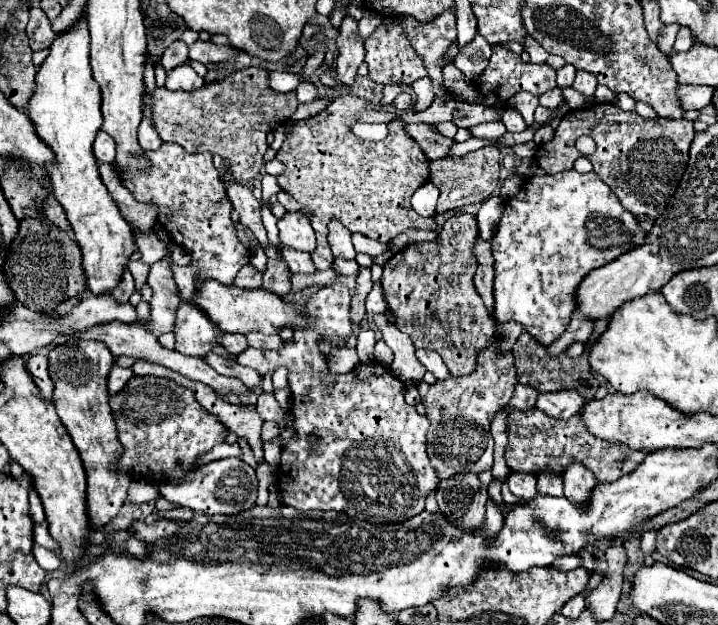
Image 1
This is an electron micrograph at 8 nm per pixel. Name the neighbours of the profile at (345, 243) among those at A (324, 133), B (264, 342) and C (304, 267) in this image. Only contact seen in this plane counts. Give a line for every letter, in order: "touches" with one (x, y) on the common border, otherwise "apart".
A: touches (327, 237)
B: apart
C: apart

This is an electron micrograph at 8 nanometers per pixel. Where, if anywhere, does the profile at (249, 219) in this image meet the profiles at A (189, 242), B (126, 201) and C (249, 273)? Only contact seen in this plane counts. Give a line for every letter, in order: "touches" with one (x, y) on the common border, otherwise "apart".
A: touches (226, 190)
B: apart
C: apart

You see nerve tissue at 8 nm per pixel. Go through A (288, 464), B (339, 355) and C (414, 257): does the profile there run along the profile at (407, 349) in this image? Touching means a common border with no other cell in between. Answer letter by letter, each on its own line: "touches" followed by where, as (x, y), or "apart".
A: touches (395, 375)
B: apart
C: touches (404, 333)

